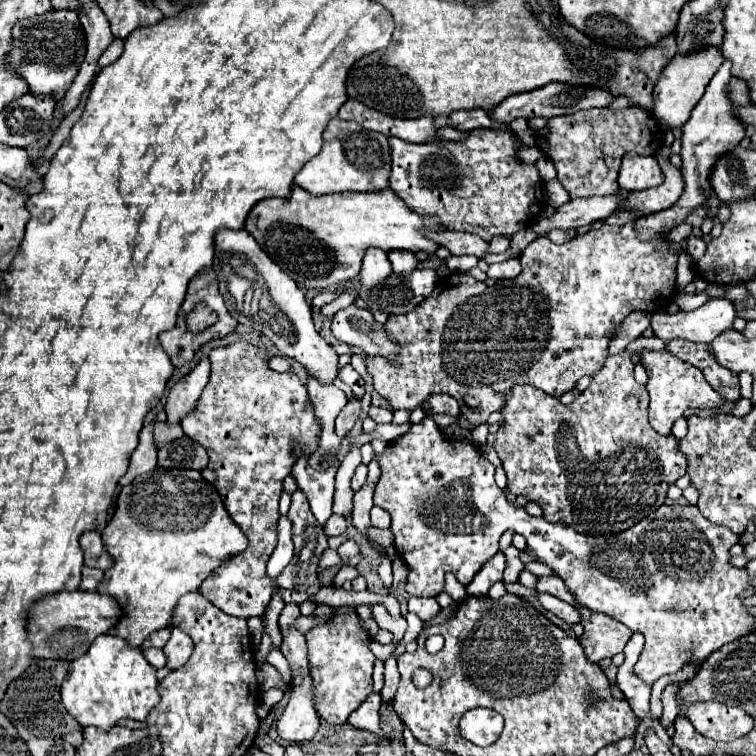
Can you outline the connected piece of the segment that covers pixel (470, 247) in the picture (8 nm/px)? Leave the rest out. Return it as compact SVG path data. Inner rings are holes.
M447 230L447 234L431 234L431 238L435 238L435 242L439 242L441 246L449 248L449 252L455 256L473 254L477 258L483 258L489 252L489 242L469 232L449 232Z

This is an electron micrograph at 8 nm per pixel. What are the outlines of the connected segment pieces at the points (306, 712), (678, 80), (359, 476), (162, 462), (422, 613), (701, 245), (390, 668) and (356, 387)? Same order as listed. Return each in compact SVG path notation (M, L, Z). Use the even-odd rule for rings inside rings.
M309 670L295 676L289 694L289 704L277 720L279 738L289 742L311 740L319 728L319 714L315 708L315 692Z
M707 50L707 54L695 54L695 58L675 56L665 66L661 78L657 80L657 84L653 88L653 102L655 102L653 116L657 118L657 122L661 126L665 126L667 130L681 128L689 120L691 110L695 108L695 104L703 96L703 90L705 90L707 82L711 80L711 74L715 74L715 70L719 68L721 62L723 62L723 56L715 54L715 50Z
M359 464L357 470L355 470L355 474L353 474L353 480L351 480L353 492L359 492L359 488L365 484L365 480L367 480L367 466Z
M189 436L177 438L163 448L159 448L159 466L161 468L195 468L203 470L209 462L207 450Z
M411 596L409 598L409 612L417 614L423 622L427 622L433 616L437 616L441 612L441 608L439 608L435 598L423 598L423 596L417 598L417 596Z
M691 234L689 238L687 238L687 252L691 254L691 258L693 260L697 260L699 256L703 256L703 250L705 250L705 242L703 242L703 238L697 238L695 234Z
M393 652L391 658L389 658L384 665L384 686L380 694L383 696L385 702L391 702L391 698L393 698L393 694L395 694L395 690L397 690L397 685L400 681L400 674L396 668L397 656L395 656L395 652Z
M347 364L347 366L343 368L343 382L347 382L347 384L351 386L351 390L353 390L355 396L361 396L361 394L365 392L365 388L363 388L363 378L353 370L351 364Z

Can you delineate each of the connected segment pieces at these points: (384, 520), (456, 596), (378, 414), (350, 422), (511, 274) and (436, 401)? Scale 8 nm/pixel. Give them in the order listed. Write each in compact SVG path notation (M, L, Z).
M377 506L372 507L370 511L370 520L373 526L381 526L381 528L389 528L389 522L391 522L391 518L389 518L387 511Z
M451 573L446 575L443 591L447 592L456 602L463 600L467 596L466 587L460 584Z
M371 406L371 408L369 408L369 416L371 416L375 422L391 422L391 420L393 420L393 412L387 410L387 408L375 408L375 406Z
M359 398L349 400L349 404L339 412L337 422L335 422L335 432L337 432L339 438L343 438L355 426L355 422L359 418L359 412L361 412L361 400Z
M511 258L511 260L501 262L501 264L491 264L489 270L487 270L487 276L489 276L489 278L503 280L503 278L515 278L519 272L521 272L519 260L517 260L517 258Z
M431 394L427 398L427 404L433 412L439 412L439 414L451 414L451 416L459 416L459 404L453 396L449 394Z

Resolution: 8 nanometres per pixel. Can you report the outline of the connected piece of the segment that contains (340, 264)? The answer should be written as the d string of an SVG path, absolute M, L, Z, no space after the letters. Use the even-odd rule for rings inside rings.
M293 186L289 198L267 198L257 202L245 222L245 230L253 234L267 256L277 262L285 274L299 286L323 290L355 278L367 248L425 252L433 256L439 248L427 238L427 230L445 232L437 216L421 216L411 210L393 190L379 192L339 192L311 196L303 188Z

